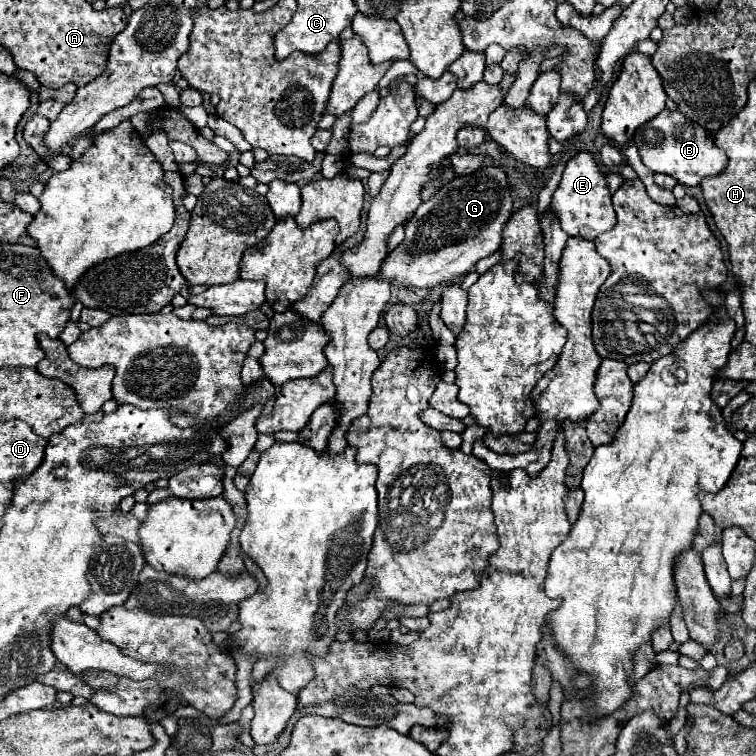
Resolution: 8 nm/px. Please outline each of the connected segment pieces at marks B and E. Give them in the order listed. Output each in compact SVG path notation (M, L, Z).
M664 109L654 119L640 125L634 133L634 143L640 151L642 163L648 169L654 173L672 175L682 185L700 185L704 177L718 175L728 165L726 153L716 147L712 135L694 121L688 121L680 111Z
M582 151L566 163L562 181L552 195L552 211L560 219L560 227L570 237L584 237L594 241L600 233L610 231L616 225L616 213L612 209L612 193L608 189L606 175L592 153Z

